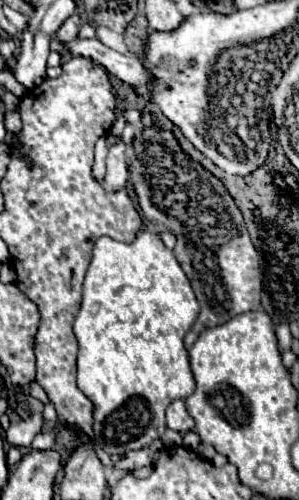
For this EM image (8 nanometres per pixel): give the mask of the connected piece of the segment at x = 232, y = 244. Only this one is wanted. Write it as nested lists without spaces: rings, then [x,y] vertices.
[[[155,127],[141,129],[135,135],[133,157],[131,157],[129,167],[131,167],[131,179],[139,195],[139,205],[145,219],[153,223],[155,231],[171,231],[177,235],[177,245],[173,251],[185,275],[189,277],[191,287],[201,305],[201,313],[185,337],[185,347],[189,349],[197,341],[201,331],[205,329],[223,325],[241,313],[259,311],[261,309],[259,295],[263,290],[261,253],[257,253],[257,249],[253,247],[249,233],[245,229],[243,217],[239,209],[235,207],[233,199],[223,191],[223,185],[211,173],[207,173],[201,165],[193,163],[187,155],[181,153],[181,147],[173,139],[171,131],[159,131]]]

